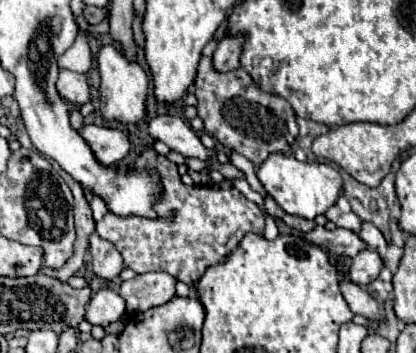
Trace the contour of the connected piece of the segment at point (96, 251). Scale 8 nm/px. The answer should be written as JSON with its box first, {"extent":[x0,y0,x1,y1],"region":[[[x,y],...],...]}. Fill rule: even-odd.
{"extent":[89,233,123,281],"region":[[[97,233],[89,237],[89,253],[91,253],[91,265],[97,277],[105,281],[115,281],[119,273],[123,271],[123,257],[121,253],[113,247],[113,243],[101,239]]]}

